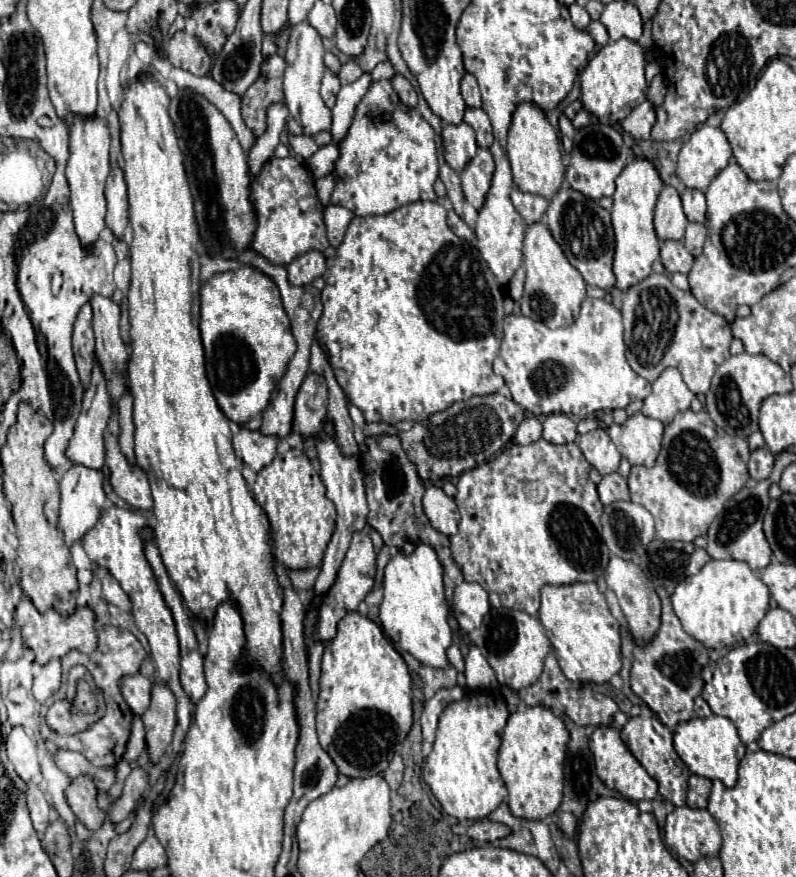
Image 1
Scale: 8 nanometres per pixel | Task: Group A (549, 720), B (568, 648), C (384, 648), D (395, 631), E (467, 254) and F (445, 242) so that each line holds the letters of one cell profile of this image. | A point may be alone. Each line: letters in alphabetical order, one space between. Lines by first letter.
A
B
C
D
E F

